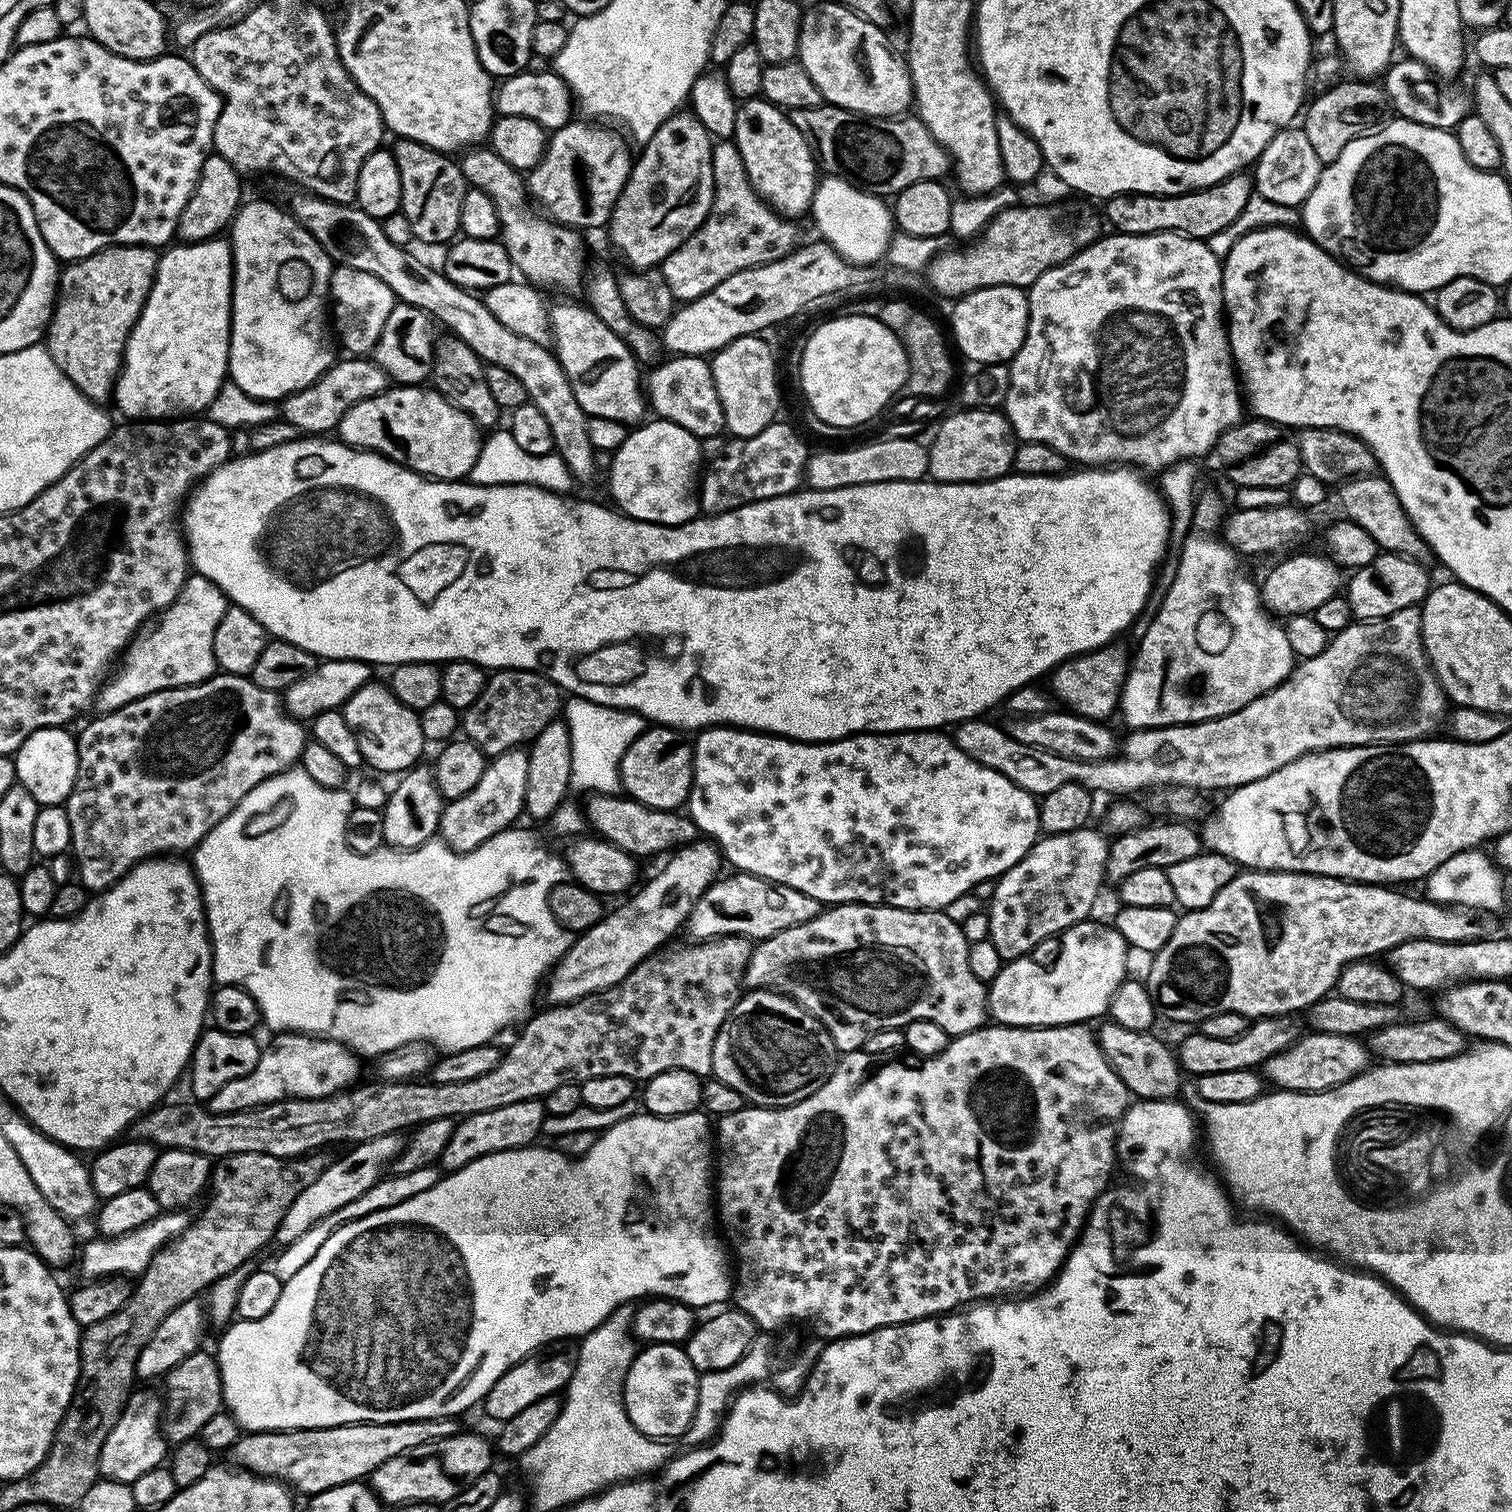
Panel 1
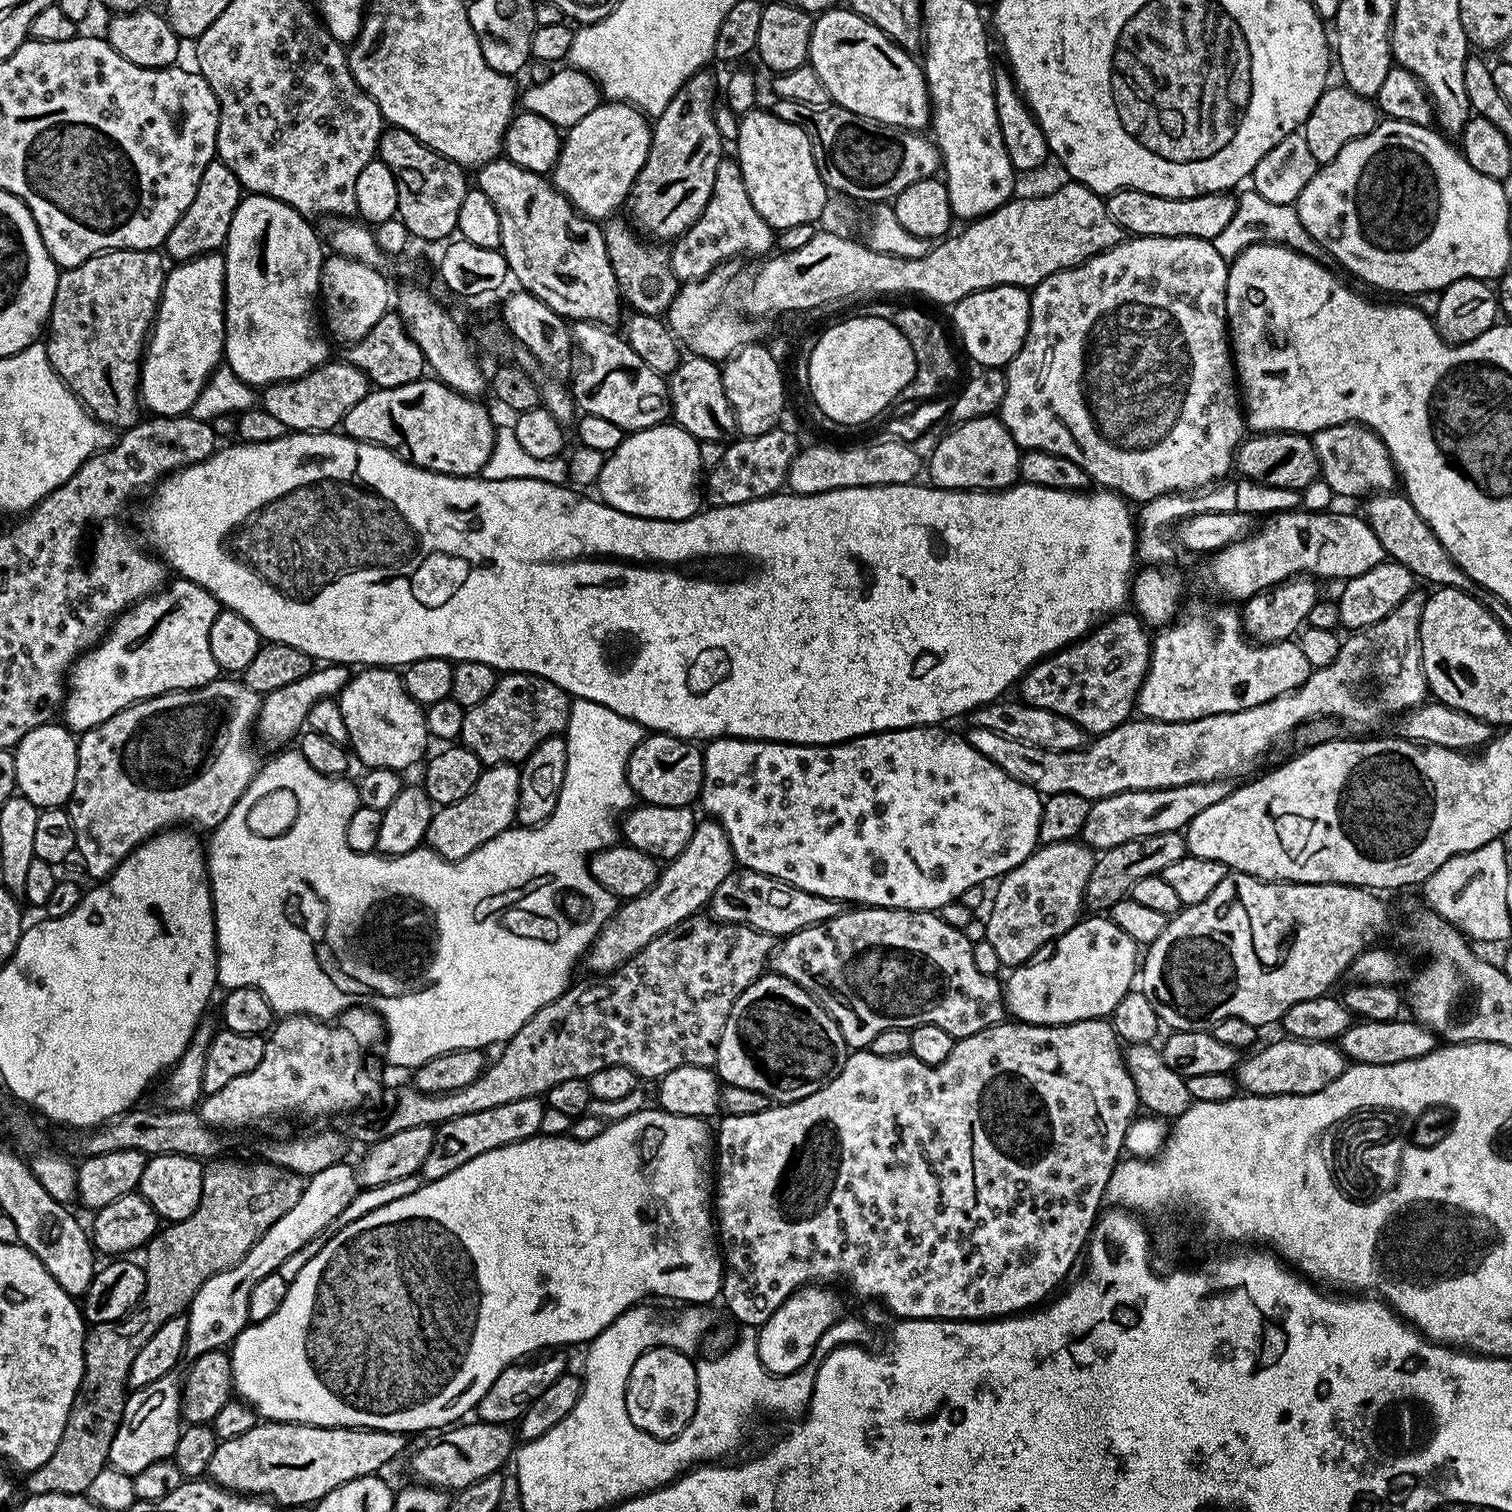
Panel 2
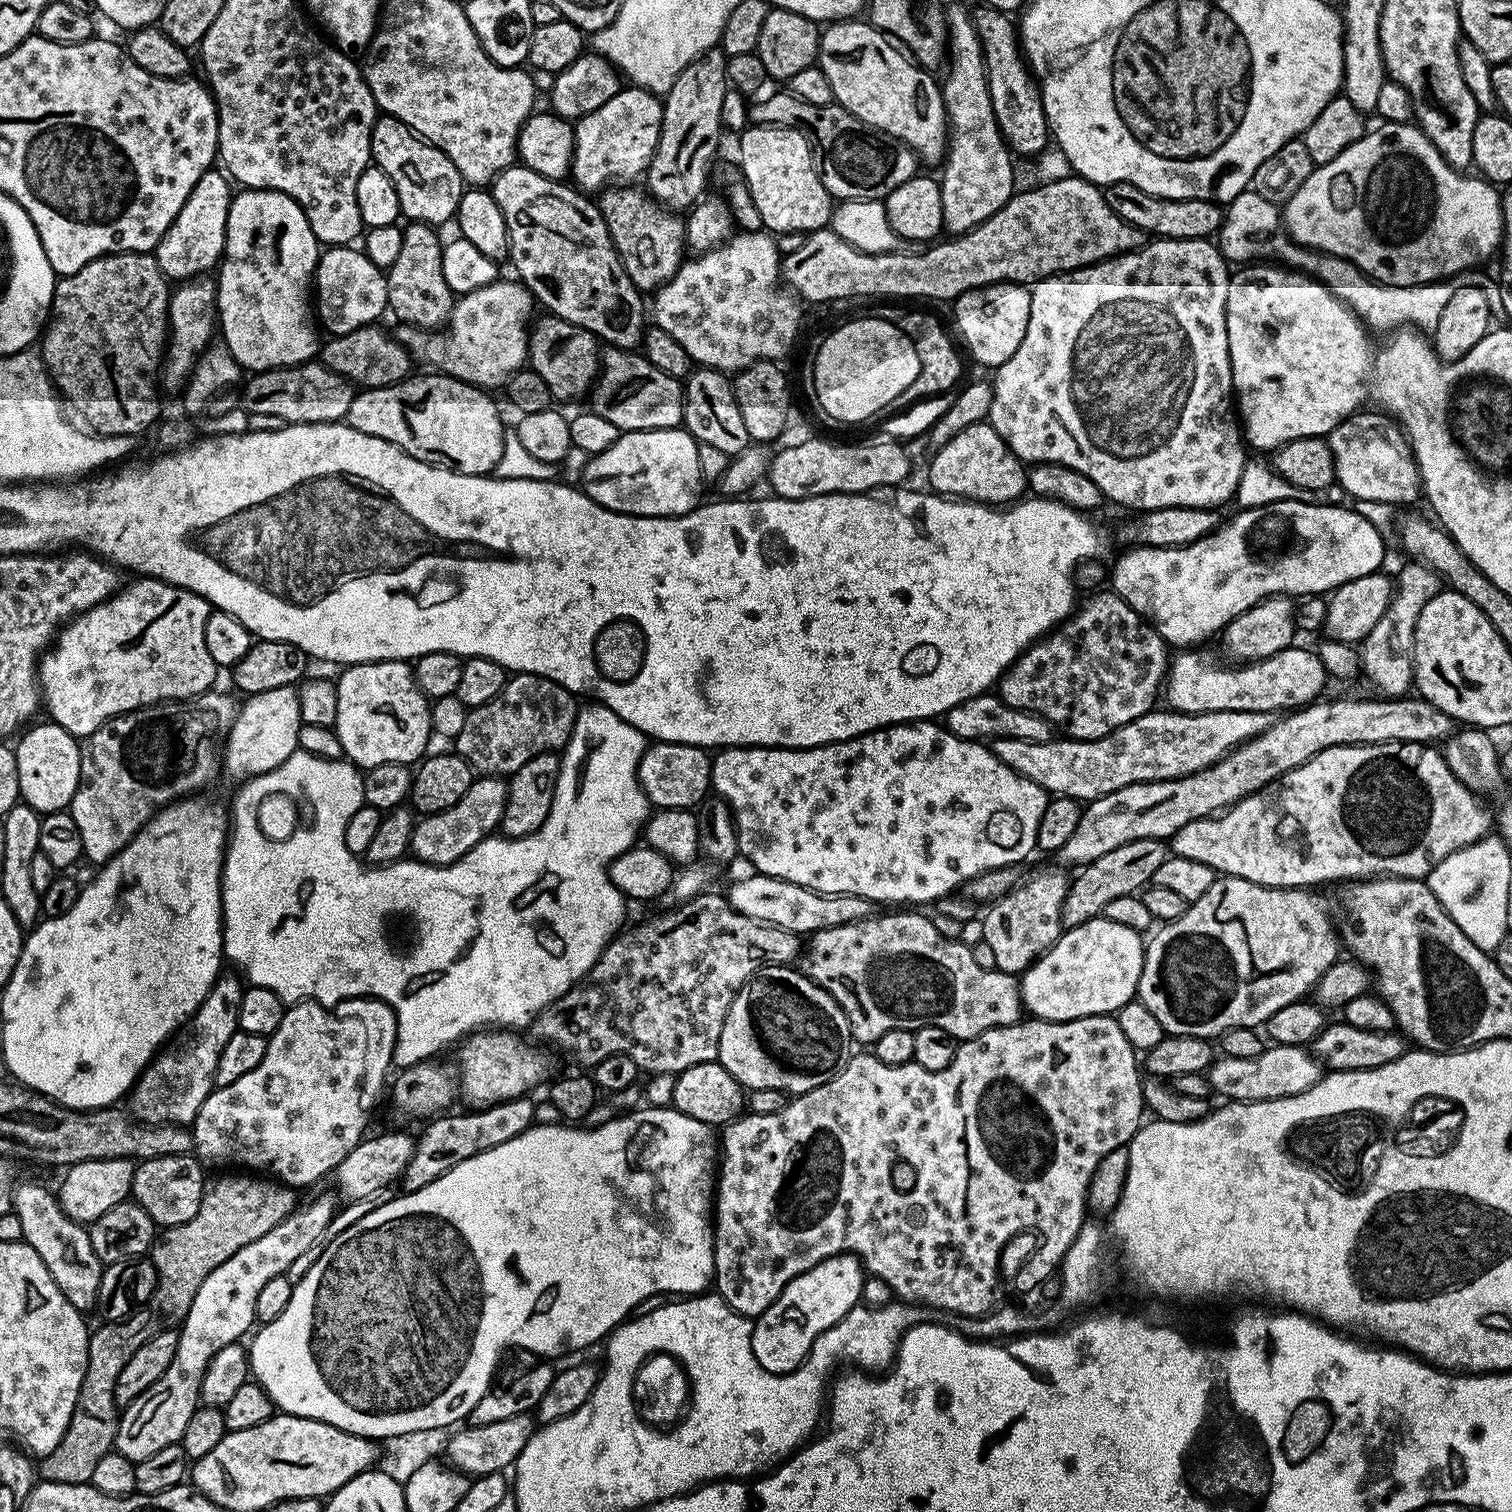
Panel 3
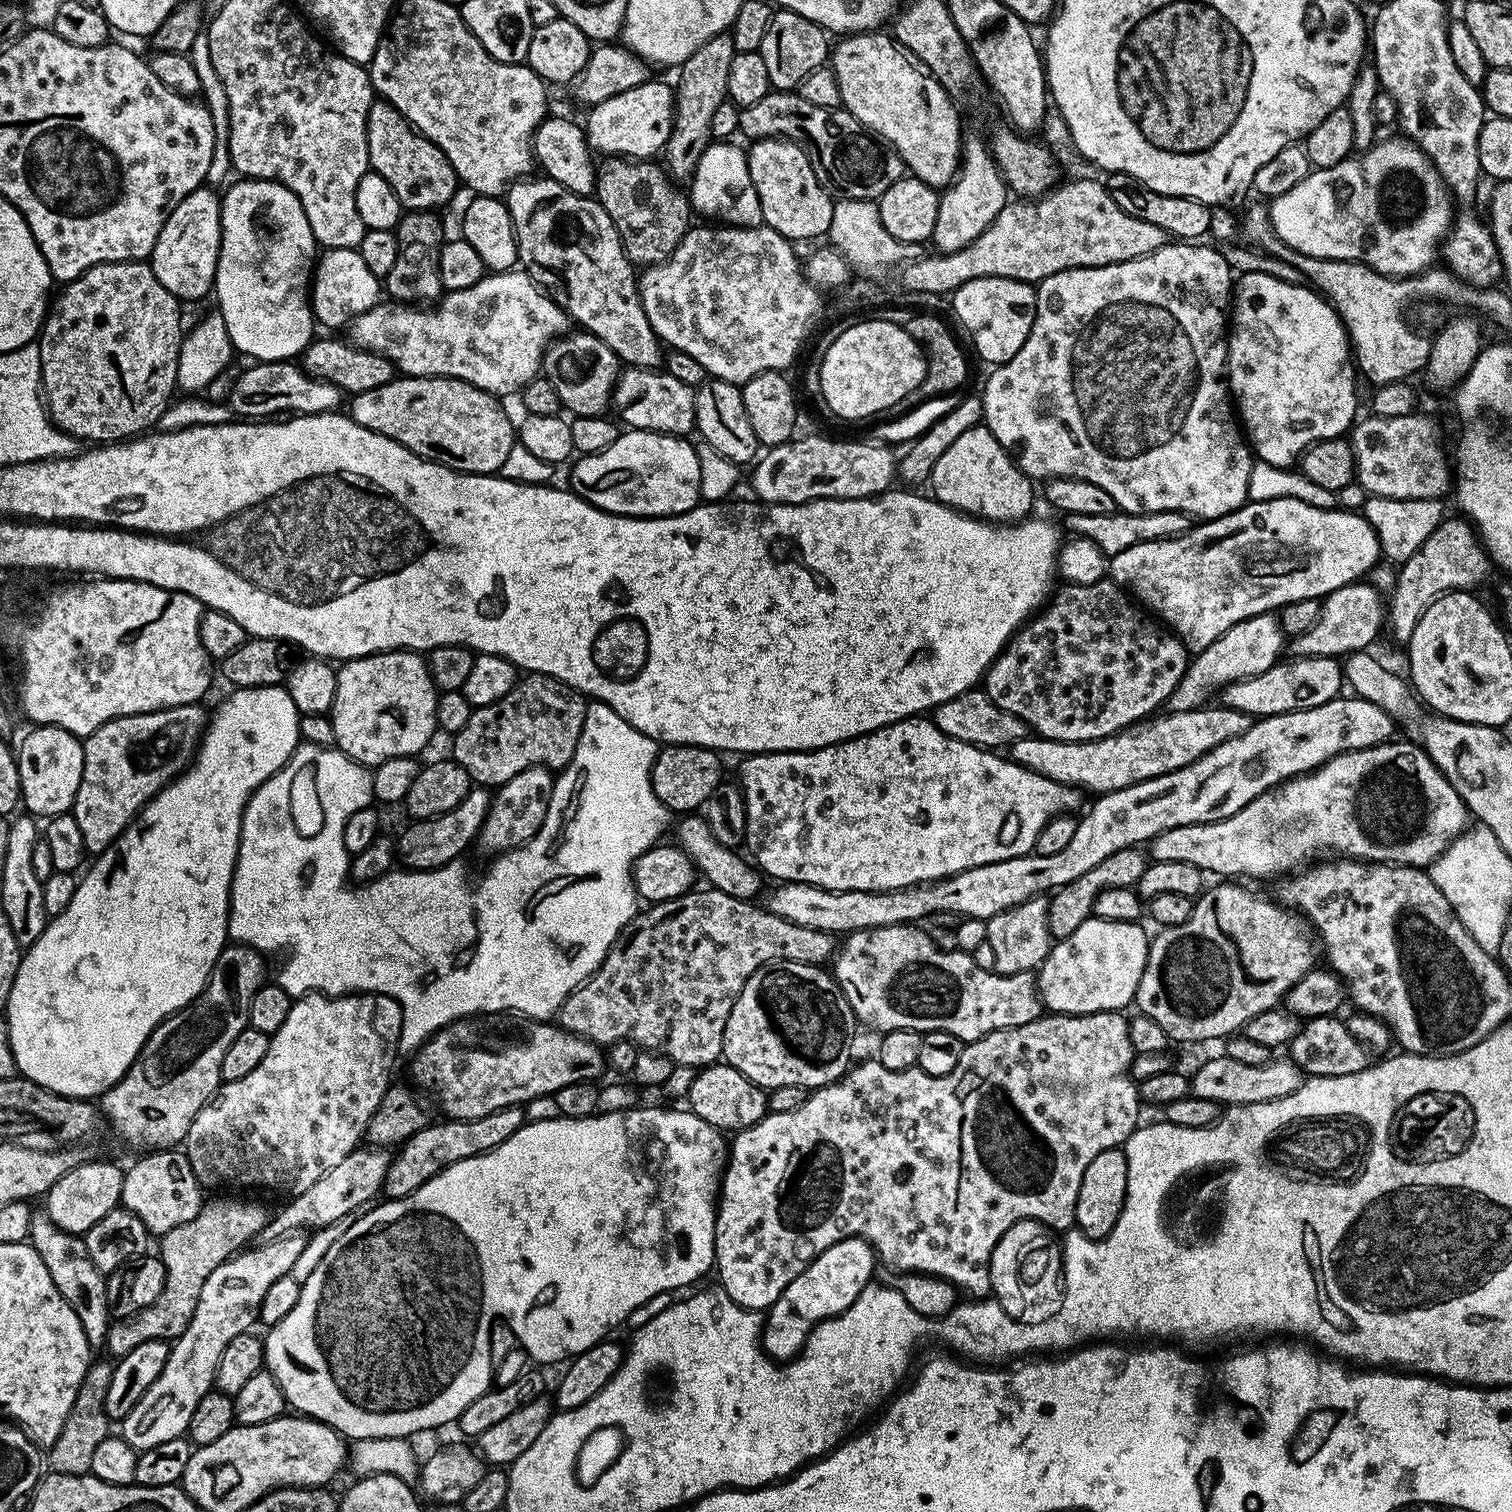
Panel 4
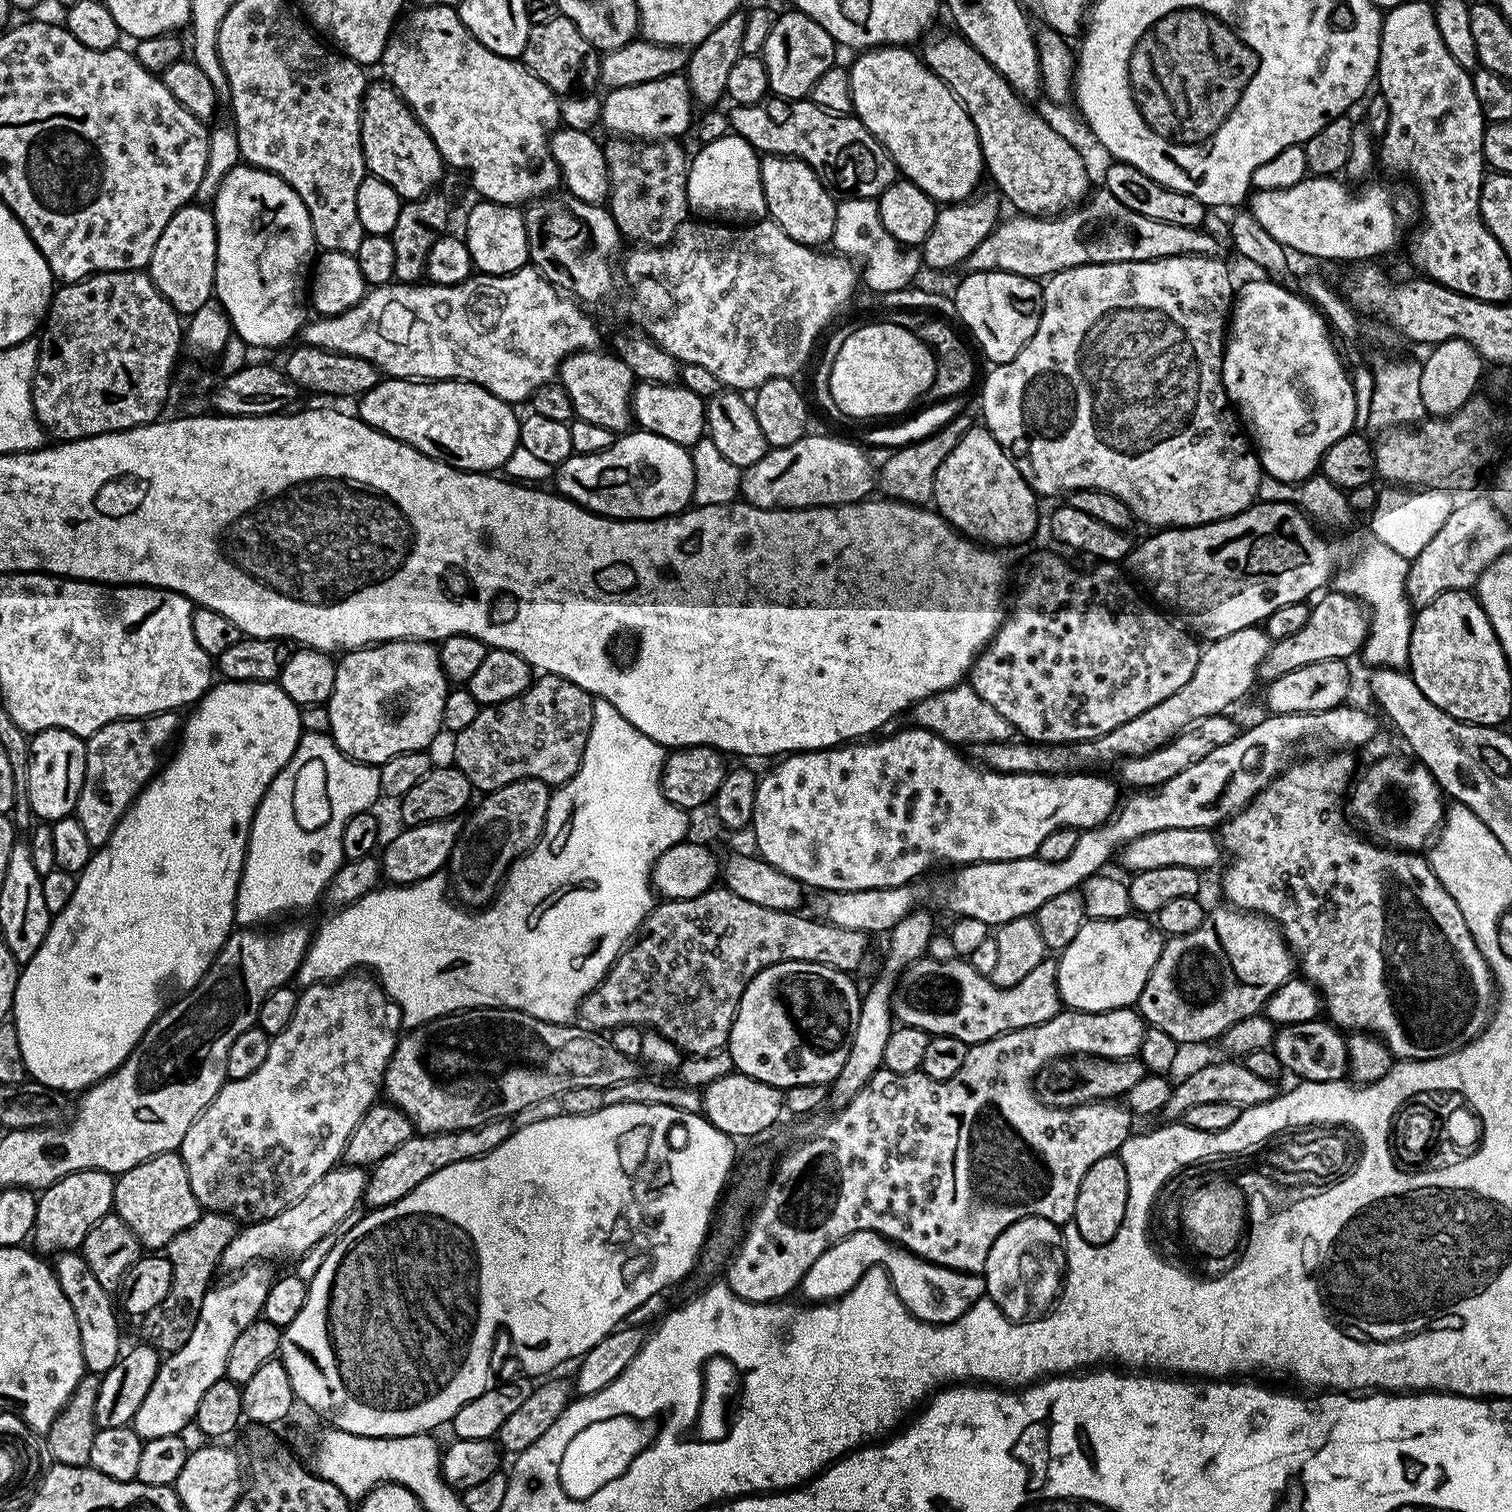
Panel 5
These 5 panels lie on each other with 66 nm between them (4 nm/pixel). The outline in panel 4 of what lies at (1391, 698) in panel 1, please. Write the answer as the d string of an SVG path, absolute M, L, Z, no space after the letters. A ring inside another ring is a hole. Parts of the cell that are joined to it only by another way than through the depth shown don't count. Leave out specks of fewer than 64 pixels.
M1444 518L1420 549L1399 565L1390 589L1390 628L1392 624L1394 639L1407 642L1414 634L1414 626L1418 626L1422 614L1426 614L1428 607L1439 596L1461 586L1478 583L1490 569L1489 557L1475 527L1467 519L1459 519ZM1205 706L1189 712L1173 712L1168 716L1149 719L1129 726L1115 736L1101 740L1083 740L1081 744L1067 744L1061 740L1046 740L1035 734L1014 742L1011 759L1032 772L1042 774L1059 784L1069 784L1085 793L1117 792L1162 774L1170 774L1182 766L1190 766L1222 742L1240 736L1248 728L1250 718L1237 708Z

